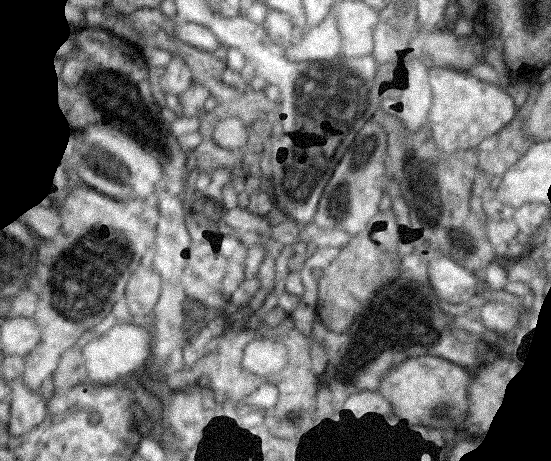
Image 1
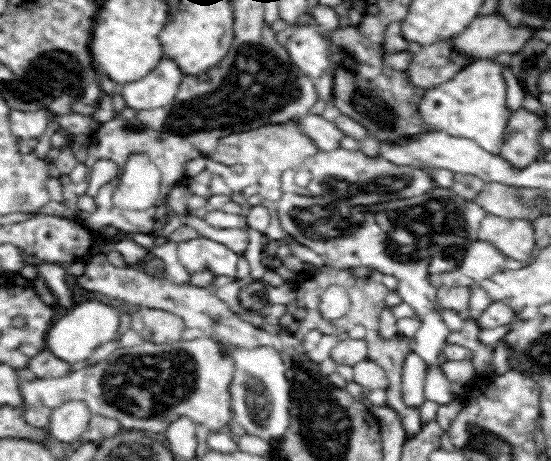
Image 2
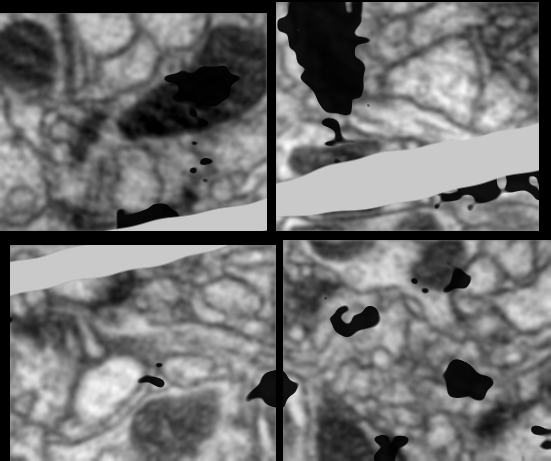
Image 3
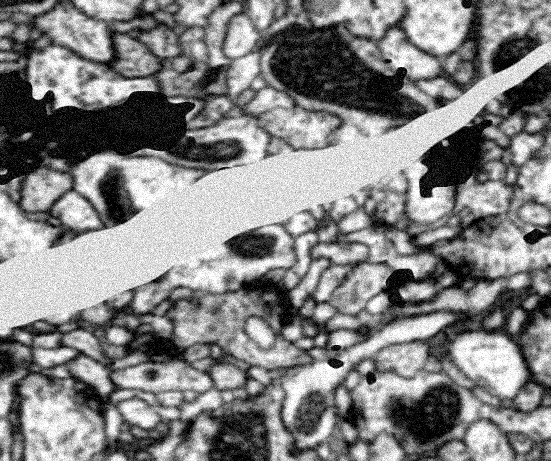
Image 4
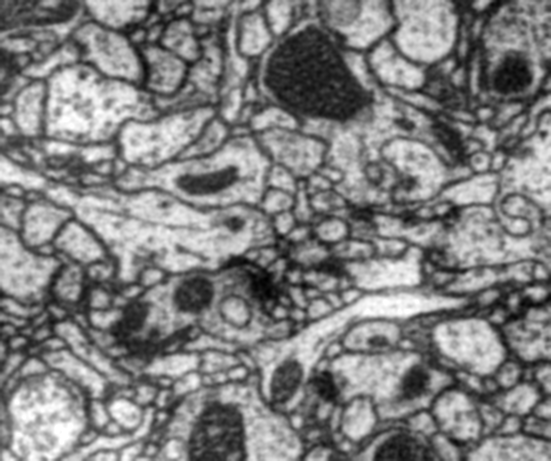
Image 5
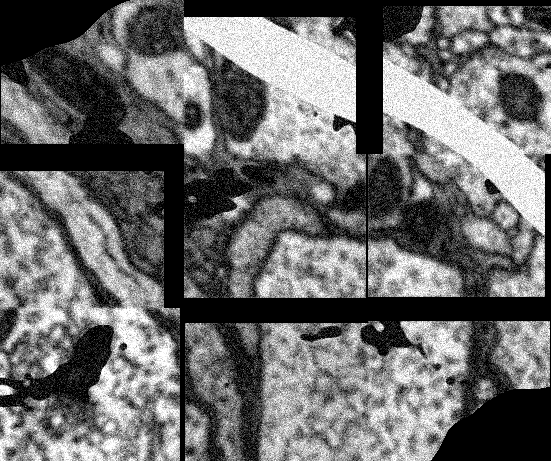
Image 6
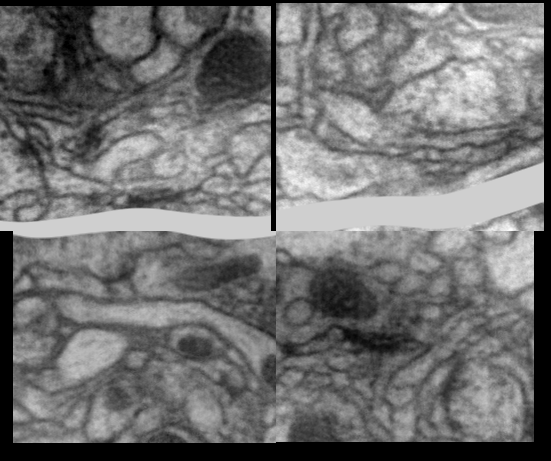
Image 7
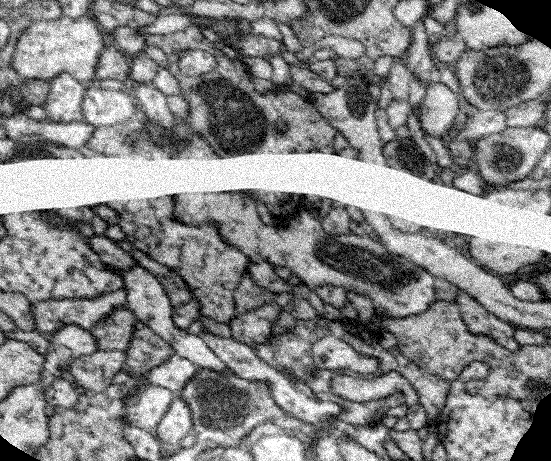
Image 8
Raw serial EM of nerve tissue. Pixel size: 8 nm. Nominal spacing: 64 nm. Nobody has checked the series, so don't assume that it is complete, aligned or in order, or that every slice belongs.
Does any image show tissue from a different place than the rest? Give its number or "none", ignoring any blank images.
6

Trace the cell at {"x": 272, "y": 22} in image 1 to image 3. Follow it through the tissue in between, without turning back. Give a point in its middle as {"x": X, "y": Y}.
{"x": 488, "y": 325}

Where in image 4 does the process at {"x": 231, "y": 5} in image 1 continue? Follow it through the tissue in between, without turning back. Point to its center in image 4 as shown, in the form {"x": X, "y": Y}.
{"x": 86, "y": 369}

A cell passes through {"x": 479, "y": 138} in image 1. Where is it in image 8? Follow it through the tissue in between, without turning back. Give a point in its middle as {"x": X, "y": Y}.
{"x": 42, "y": 262}

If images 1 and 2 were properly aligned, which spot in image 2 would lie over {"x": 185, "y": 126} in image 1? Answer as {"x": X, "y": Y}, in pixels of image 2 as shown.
{"x": 324, "y": 348}

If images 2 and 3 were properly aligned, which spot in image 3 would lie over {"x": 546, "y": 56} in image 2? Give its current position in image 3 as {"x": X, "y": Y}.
{"x": 515, "y": 28}

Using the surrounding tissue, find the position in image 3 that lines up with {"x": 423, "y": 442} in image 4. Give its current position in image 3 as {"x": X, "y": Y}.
{"x": 170, "y": 454}

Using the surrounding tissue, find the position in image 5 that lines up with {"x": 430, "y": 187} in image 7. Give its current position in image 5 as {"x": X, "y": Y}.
{"x": 111, "y": 200}

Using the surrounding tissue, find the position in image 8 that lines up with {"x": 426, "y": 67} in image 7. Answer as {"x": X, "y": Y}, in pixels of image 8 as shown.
{"x": 56, "y": 305}

